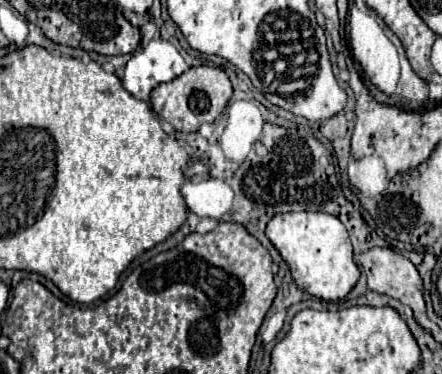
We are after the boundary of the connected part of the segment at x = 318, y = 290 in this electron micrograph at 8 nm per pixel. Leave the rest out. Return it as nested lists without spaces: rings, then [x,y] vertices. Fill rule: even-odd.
[[[287,212],[275,214],[265,230],[271,244],[287,262],[295,284],[315,298],[343,300],[359,280],[359,268],[353,262],[353,248],[343,224],[325,212]]]

